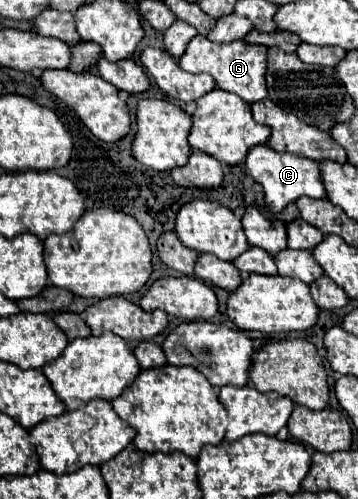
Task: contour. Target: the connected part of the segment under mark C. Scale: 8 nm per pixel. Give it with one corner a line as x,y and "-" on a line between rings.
267,144
255,146
249,150
247,160
245,160
247,174
255,178
255,182
263,184
263,194
265,194
265,204
269,206
269,214
275,216
279,214
289,202
295,202
301,196
309,198
327,198
323,180
321,180
321,170
319,164
313,160
307,160
305,156
299,154
281,154
271,150

